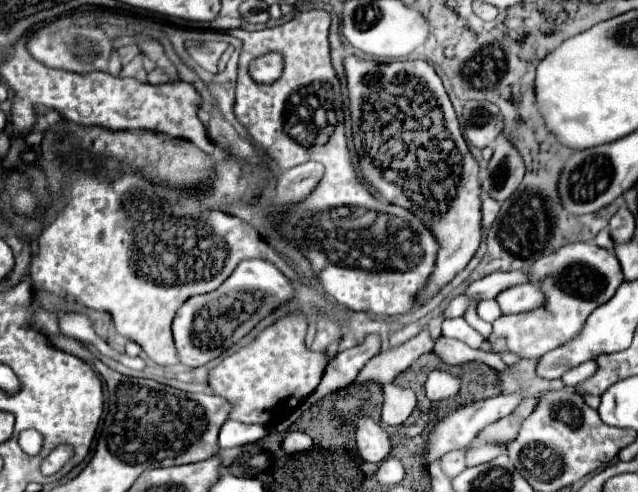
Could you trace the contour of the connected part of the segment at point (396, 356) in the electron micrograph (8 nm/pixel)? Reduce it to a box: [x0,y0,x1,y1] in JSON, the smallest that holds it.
[355,329,433,387]

